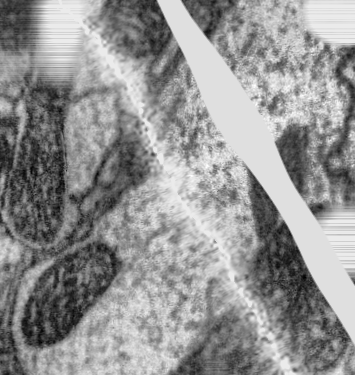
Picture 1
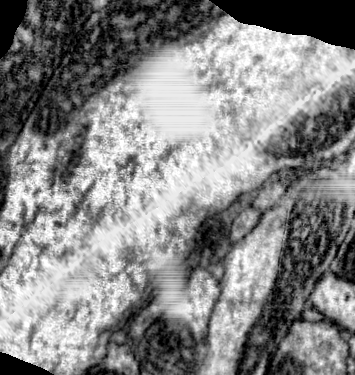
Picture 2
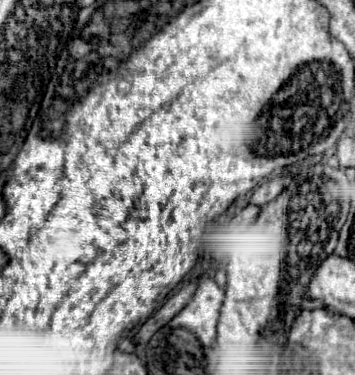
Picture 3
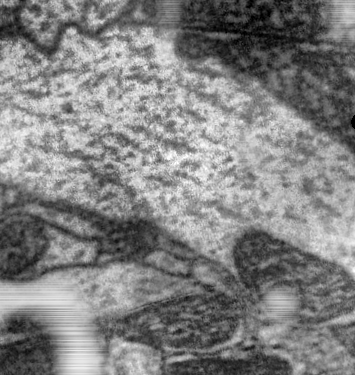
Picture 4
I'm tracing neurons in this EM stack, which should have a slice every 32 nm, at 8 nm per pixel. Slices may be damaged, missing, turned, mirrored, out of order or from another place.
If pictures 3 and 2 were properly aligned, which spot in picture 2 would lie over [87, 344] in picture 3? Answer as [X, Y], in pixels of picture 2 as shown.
[79, 330]

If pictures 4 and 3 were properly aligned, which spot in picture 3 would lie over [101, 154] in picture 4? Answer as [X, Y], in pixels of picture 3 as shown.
[136, 256]

